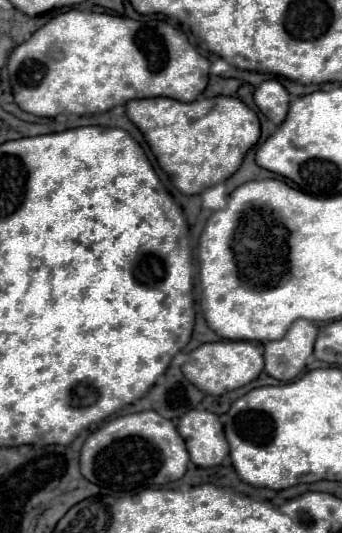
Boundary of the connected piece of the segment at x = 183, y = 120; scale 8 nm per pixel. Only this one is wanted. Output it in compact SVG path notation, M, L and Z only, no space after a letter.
M167 97L135 99L127 105L127 117L139 127L161 169L185 195L225 183L243 163L247 151L257 145L261 129L259 117L241 99L213 97L181 103Z

